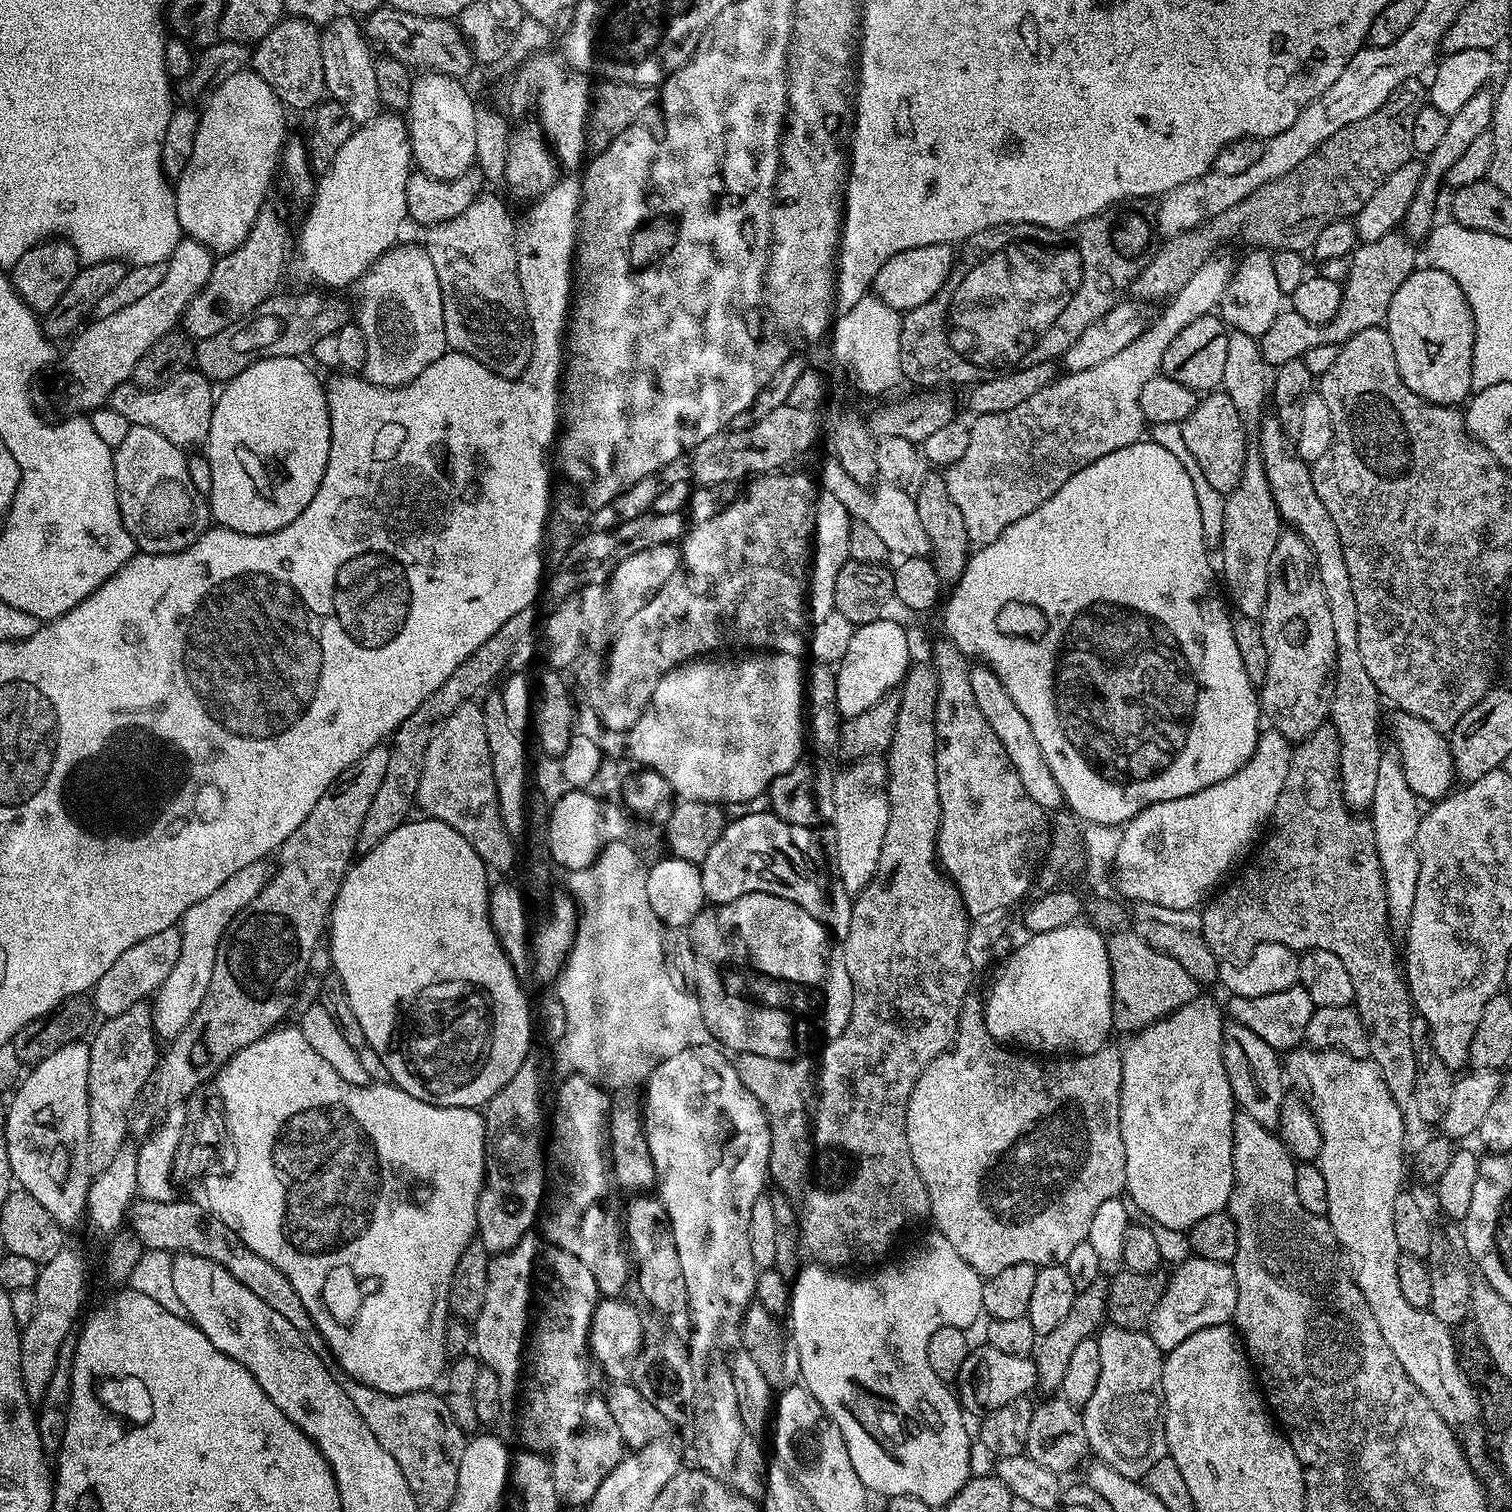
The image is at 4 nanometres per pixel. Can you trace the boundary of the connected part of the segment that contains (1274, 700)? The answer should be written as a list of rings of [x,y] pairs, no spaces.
[[[1295,530],[1281,531],[1278,546],[1270,558],[1270,578],[1266,590],[1264,615],[1259,621],[1260,633],[1266,642],[1266,678],[1258,688],[1258,703],[1275,731],[1290,742],[1303,742],[1325,727],[1330,716],[1330,689],[1336,670],[1336,643],[1334,622],[1326,602],[1324,587],[1314,571],[1312,549]]]

